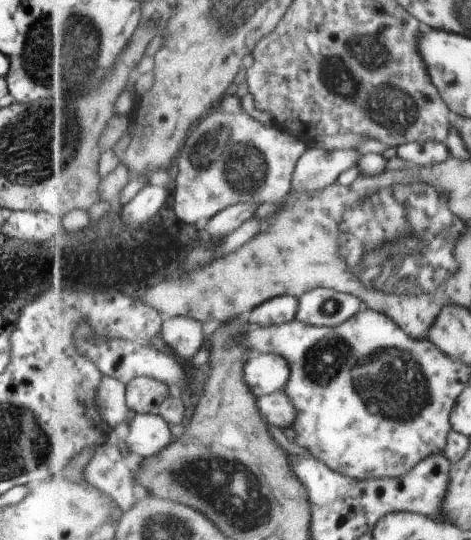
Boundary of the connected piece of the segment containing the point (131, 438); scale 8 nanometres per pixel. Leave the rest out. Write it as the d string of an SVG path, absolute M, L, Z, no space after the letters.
M136 414L126 442L131 452L147 458L166 449L174 440L170 425L160 414Z

